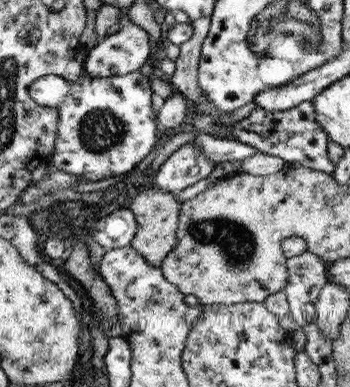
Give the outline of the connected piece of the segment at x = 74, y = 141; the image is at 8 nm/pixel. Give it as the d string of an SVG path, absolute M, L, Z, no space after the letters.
M134 70L132 73L123 76L110 76L110 77L90 77L88 75L78 78L78 80L68 81L62 76L57 76L54 74L42 76L41 79L36 80L32 87L29 89L29 95L37 102L38 105L42 107L52 107L58 111L58 140L54 142L54 163L53 169L58 169L58 171L64 171L64 173L70 173L70 175L77 175L84 182L100 182L103 179L115 178L122 176L123 174L130 173L135 169L138 164L150 153L152 149L152 143L156 145L156 141L160 140L160 132L156 131L156 118L158 115L154 113L152 109L152 101L150 101L150 95L152 95L152 89L150 89L150 81L148 81L148 76L144 77L140 70Z

